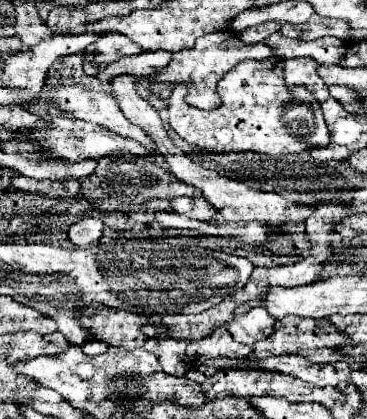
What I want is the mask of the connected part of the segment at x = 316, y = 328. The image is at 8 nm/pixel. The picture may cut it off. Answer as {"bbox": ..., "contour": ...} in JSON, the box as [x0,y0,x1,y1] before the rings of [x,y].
{"bbox":[251,318,349,362],"contour":[[[283,318],[283,322],[275,322],[275,334],[271,338],[263,338],[253,344],[251,358],[269,358],[277,354],[297,352],[311,362],[335,362],[343,356],[335,350],[341,344],[347,344],[349,338],[341,334],[329,320],[303,320],[303,318]]]}

